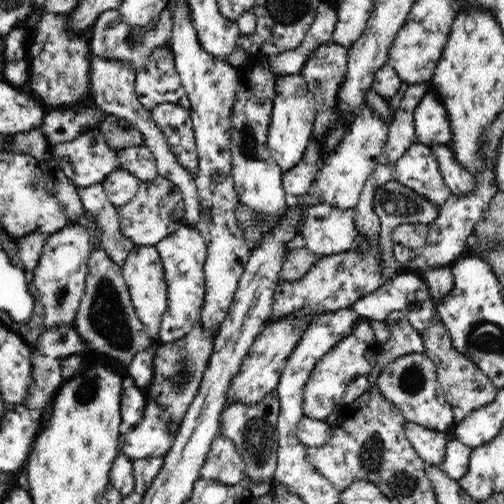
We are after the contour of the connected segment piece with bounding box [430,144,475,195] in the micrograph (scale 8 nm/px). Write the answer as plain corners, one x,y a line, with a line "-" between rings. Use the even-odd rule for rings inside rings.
437,144
430,147
450,192
454,195
469,193
475,187
474,175
454,157
454,151
448,145

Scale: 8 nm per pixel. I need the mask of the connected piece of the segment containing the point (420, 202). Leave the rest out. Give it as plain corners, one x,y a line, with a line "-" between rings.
390,180
382,186
376,188
374,192
374,211
376,215
380,217
381,224
381,238
379,243
382,249
382,284
390,279
396,278
402,271
402,264
396,261
393,256
393,241
391,240
392,231
399,225
408,223
420,223
424,225
430,225
430,222
434,222
435,218
438,218
439,206
436,203
426,199
424,195
412,191
407,186
400,185
396,180

